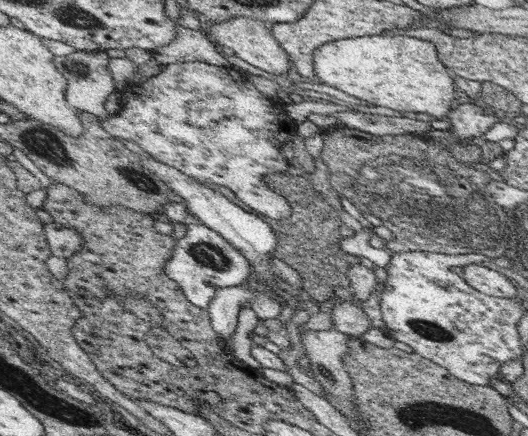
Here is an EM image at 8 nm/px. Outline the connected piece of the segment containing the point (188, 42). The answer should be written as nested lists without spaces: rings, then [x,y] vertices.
[[[177,25],[177,38],[162,48],[152,50],[152,57],[165,66],[180,62],[204,62],[205,64],[231,67],[231,64],[218,53],[219,47],[209,36]]]

